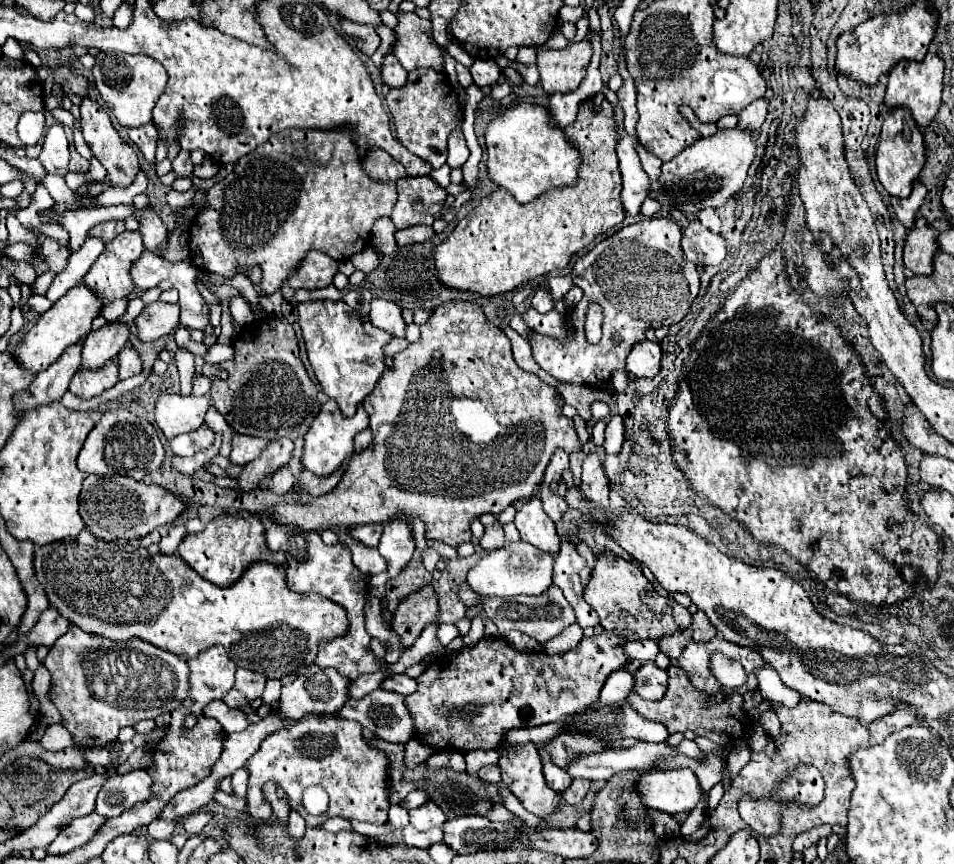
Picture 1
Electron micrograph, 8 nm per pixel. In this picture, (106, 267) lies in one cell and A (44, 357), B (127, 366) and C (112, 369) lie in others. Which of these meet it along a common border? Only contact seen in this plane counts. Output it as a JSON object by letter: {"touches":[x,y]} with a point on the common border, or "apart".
{"A":{"touches":[94,290]},"B":"apart","C":"apart"}

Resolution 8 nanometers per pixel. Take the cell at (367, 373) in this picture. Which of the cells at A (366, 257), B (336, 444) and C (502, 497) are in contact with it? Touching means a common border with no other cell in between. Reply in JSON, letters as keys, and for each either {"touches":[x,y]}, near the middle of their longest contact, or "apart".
{"A":"apart","B":{"touches":[340,407]},"C":{"touches":[374,386]}}

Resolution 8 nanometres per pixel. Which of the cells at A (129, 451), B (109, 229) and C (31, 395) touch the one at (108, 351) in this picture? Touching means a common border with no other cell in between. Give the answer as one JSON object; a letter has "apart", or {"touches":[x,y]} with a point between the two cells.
{"A":"apart","B":"apart","C":{"touches":[80,356]}}

